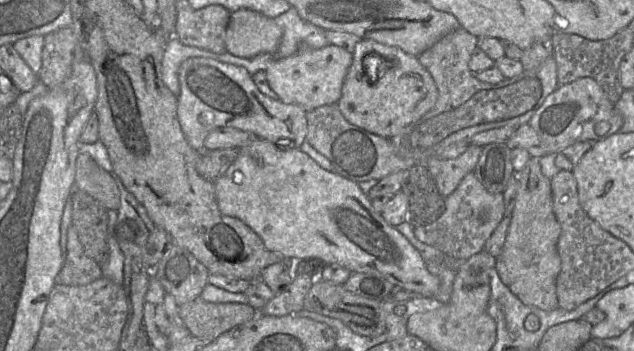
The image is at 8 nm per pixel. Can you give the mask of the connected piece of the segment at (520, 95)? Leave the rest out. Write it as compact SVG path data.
M460 27L442 37L433 46L418 56L419 62L429 71L436 83L438 99L435 106L429 112L390 138L395 152L400 157L424 163L429 157L436 155L436 153L439 153L449 145L469 139L480 132L501 127L518 129L529 122L546 97L559 86L557 64L554 56L548 57L534 70L524 70L520 75L512 78L504 78L499 83L490 84L479 81L468 66L472 52L477 47L477 40L476 36Z

